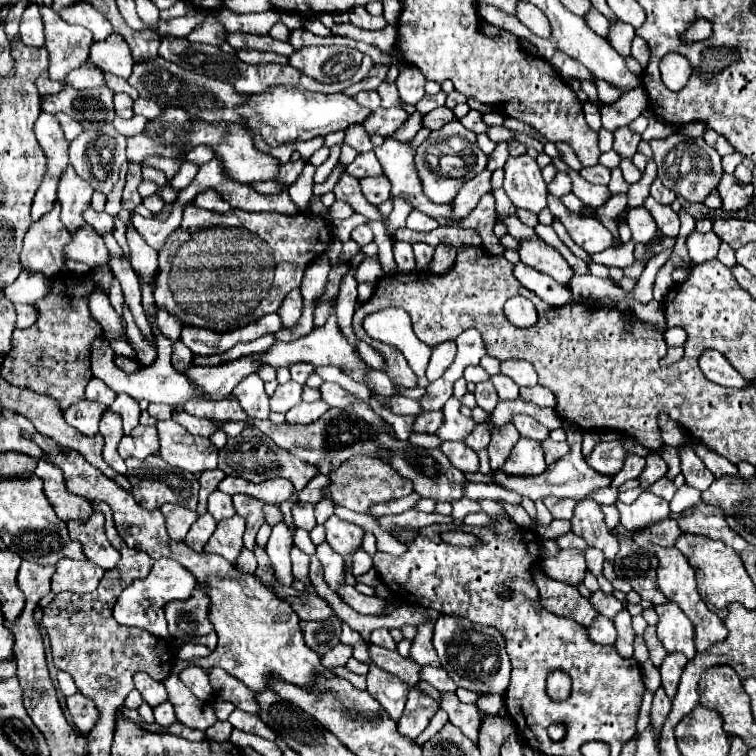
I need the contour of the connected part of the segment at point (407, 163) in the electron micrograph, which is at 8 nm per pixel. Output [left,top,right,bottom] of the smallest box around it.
[375,136,453,218]

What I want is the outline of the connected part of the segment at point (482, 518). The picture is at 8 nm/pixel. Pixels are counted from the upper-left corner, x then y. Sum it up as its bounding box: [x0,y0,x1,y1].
[463,512,493,528]

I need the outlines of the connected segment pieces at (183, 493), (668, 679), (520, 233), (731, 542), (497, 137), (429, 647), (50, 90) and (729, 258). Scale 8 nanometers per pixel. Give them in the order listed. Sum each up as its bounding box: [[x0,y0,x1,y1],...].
[[125,454,199,510],[661,652,687,698],[497,216,535,240],[673,502,749,556],[487,126,517,142],[411,624,440,667],[37,72,63,96],[717,241,737,268]]

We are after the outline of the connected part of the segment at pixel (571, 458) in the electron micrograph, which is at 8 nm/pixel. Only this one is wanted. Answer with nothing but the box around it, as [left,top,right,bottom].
[493,426,611,502]

